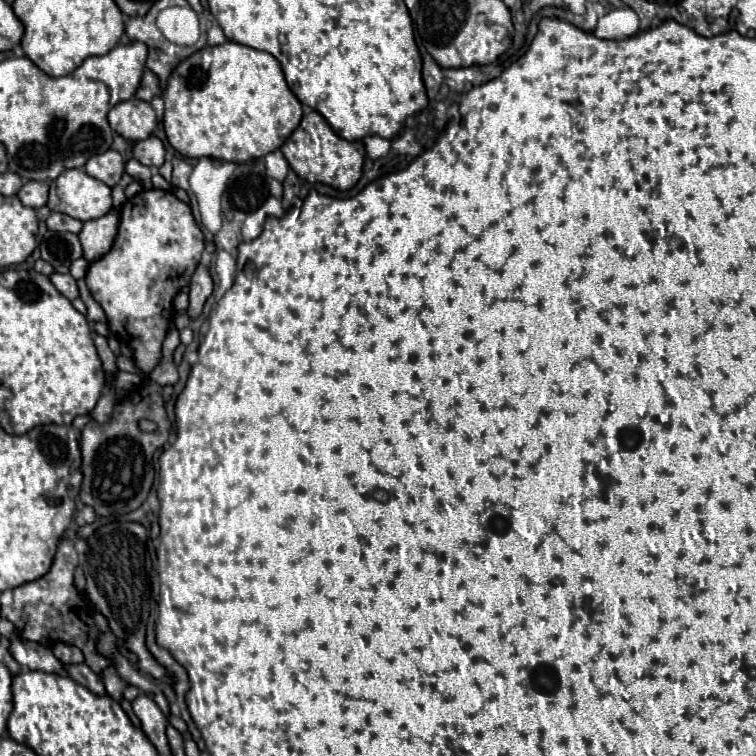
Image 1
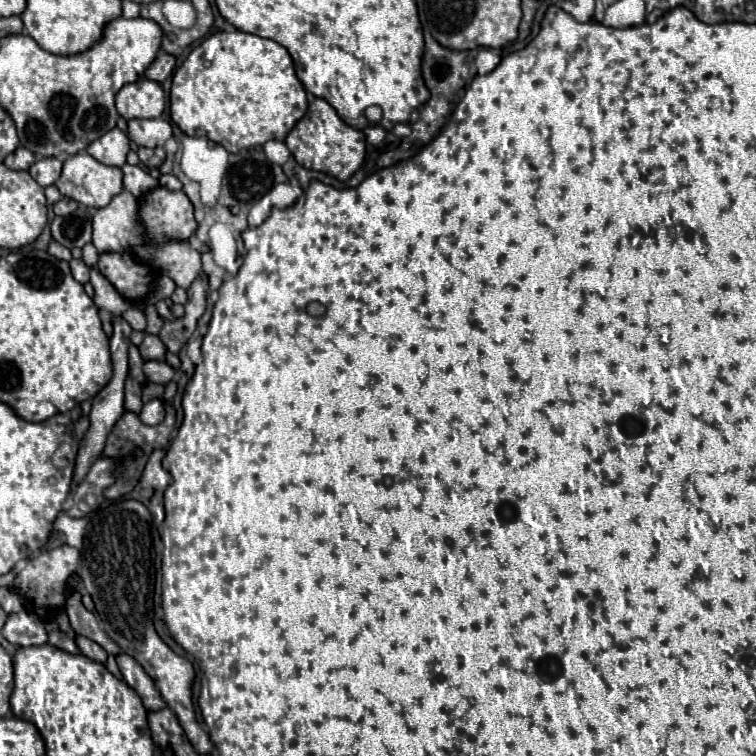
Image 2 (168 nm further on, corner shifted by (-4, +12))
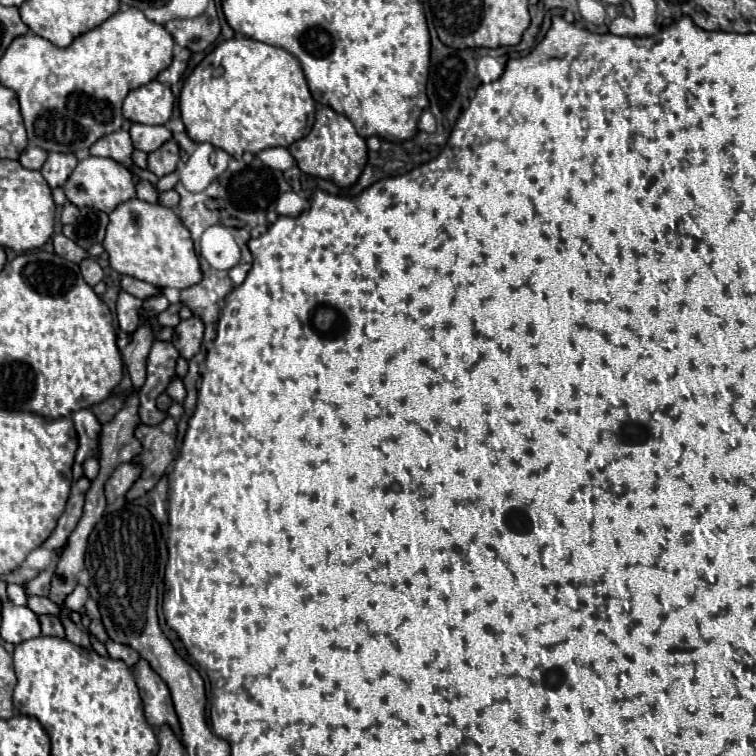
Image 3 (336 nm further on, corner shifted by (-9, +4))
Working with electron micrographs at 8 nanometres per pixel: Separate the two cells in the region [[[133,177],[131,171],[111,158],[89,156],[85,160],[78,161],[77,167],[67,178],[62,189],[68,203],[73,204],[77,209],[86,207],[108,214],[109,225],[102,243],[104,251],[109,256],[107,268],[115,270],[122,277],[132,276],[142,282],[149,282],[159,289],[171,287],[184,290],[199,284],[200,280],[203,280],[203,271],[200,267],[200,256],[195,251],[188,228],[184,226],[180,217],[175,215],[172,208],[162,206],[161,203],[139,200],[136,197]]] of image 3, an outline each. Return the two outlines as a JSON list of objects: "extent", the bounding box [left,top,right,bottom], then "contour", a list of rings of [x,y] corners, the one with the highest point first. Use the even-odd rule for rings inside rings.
[{"extent":[62,156,136,214],"contour":[[[89,156],[85,160],[80,160],[77,167],[67,178],[62,189],[68,203],[76,206],[77,209],[92,208],[106,212],[109,214],[119,204],[136,198],[136,190],[134,188],[134,178],[131,171],[125,166],[111,160],[111,158],[100,158],[98,156]]]},{"extent":[102,197,203,290],"contour":[[[136,197],[116,206],[108,214],[108,217],[109,225],[102,243],[104,251],[109,256],[107,268],[115,270],[122,277],[132,276],[132,278],[137,278],[142,282],[149,282],[159,289],[171,287],[184,290],[199,284],[200,280],[203,280],[200,256],[195,251],[191,233],[184,226],[180,217],[175,215],[172,208],[162,206],[161,203],[144,202]]]}]

